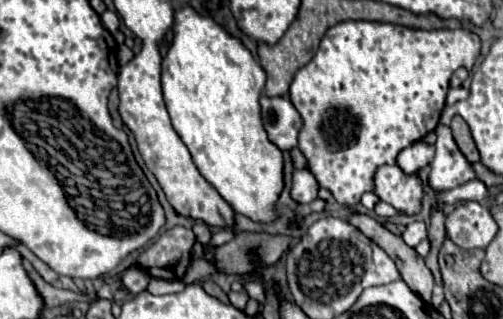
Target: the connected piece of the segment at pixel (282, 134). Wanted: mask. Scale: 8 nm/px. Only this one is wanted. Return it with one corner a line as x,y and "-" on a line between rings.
261,96
259,104
271,142
275,142
281,150
291,150
293,146
297,146
297,134
303,126
303,120
291,100

